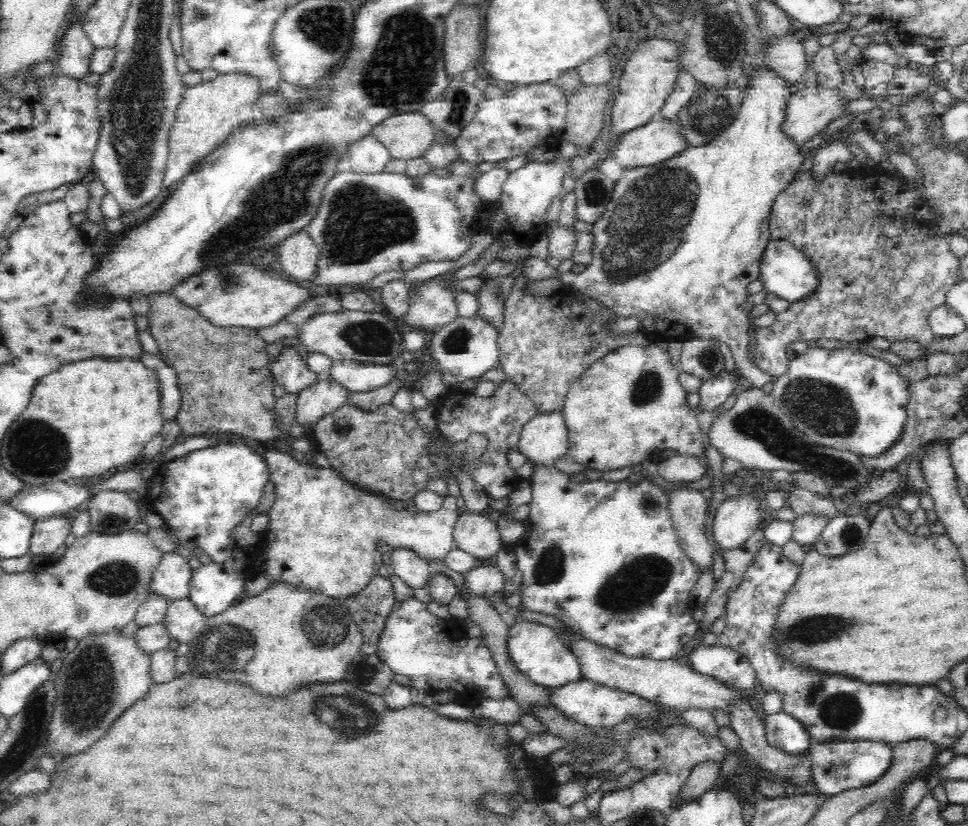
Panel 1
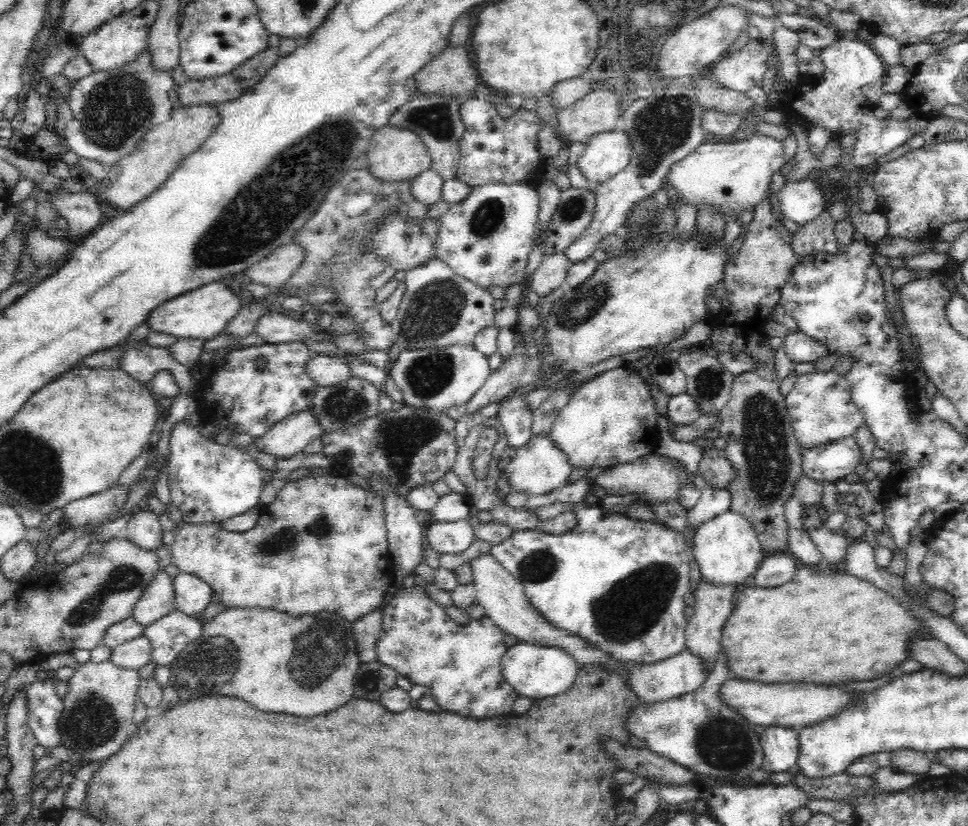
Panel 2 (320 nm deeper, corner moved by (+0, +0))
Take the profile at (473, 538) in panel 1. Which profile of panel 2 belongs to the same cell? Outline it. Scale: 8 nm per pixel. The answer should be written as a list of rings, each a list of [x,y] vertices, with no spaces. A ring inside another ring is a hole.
[[[468,520],[458,522],[432,522],[424,532],[424,543],[440,555],[461,554],[475,540]]]

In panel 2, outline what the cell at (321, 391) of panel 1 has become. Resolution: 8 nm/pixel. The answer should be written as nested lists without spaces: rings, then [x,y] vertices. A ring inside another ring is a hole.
[[[310,409],[288,416],[282,422],[274,424],[263,436],[256,438],[253,444],[261,453],[272,454],[276,460],[286,460],[303,452],[312,441],[324,433]]]

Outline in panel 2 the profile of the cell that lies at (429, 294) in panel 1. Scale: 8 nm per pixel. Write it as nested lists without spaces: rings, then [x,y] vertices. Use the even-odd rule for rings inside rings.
[[[436,258],[420,264],[406,272],[405,288],[400,298],[397,317],[392,321],[391,327],[396,337],[397,350],[418,350],[428,348],[444,348],[448,345],[473,345],[476,335],[485,328],[495,324],[495,299],[492,294],[472,281],[456,275],[456,273],[443,260]]]

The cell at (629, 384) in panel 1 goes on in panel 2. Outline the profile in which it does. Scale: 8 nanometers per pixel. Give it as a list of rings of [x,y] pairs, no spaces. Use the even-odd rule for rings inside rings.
[[[622,366],[616,370],[605,371],[604,374],[598,373],[596,378],[588,379],[578,385],[574,389],[568,405],[560,410],[560,415],[548,436],[555,446],[566,454],[568,463],[573,470],[593,466],[615,467],[639,459],[644,454],[652,453],[652,448],[659,444],[659,440],[646,440],[646,438],[654,436],[658,416],[654,412],[654,398],[650,396],[642,378],[636,372],[624,370],[624,366]]]

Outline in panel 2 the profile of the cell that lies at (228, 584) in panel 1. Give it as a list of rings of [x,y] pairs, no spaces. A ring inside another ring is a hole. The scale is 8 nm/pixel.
[[[179,573],[172,580],[175,608],[188,616],[202,612],[211,602],[212,587],[192,573]]]

